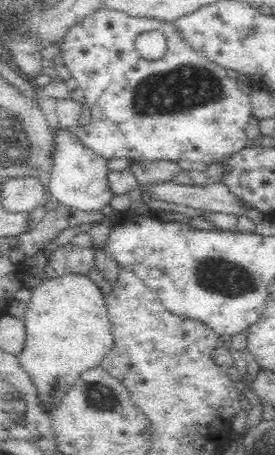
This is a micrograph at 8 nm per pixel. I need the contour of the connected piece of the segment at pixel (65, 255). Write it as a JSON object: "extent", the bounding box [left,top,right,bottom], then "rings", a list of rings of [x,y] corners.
{"extent":[44,242,113,295],"rings":[[[71,242],[63,247],[57,248],[52,256],[47,259],[44,278],[54,278],[62,274],[85,274],[97,282],[104,295],[107,295],[113,288],[102,273],[96,268],[94,248],[78,247]]]}

